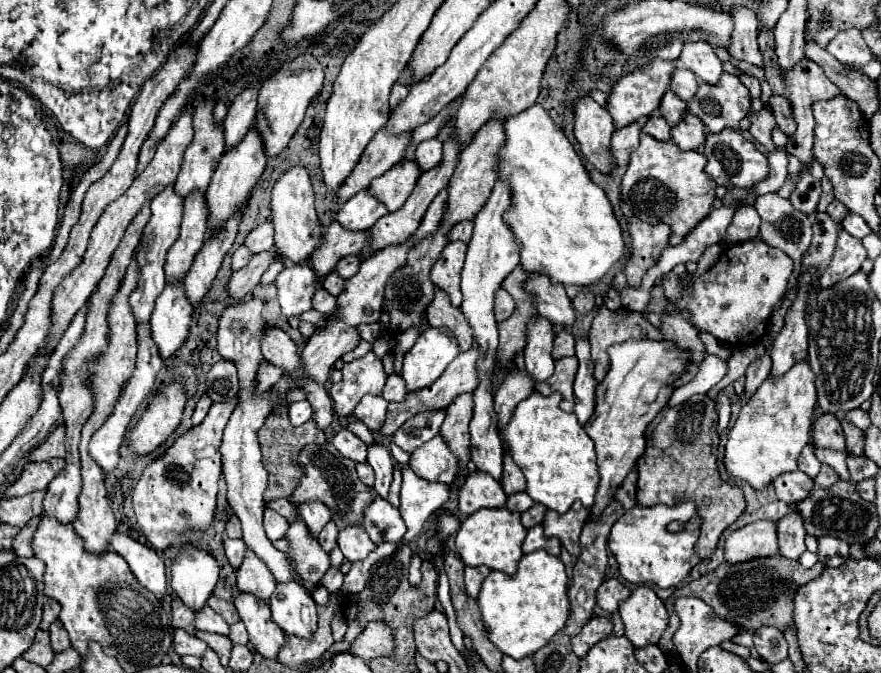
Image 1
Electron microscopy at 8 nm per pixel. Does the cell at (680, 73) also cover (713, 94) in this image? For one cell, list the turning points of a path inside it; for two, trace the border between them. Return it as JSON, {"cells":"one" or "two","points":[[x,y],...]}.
{"cells":"two","points":[[687,102],[689,102],[695,96],[696,90],[698,89],[699,81]]}

